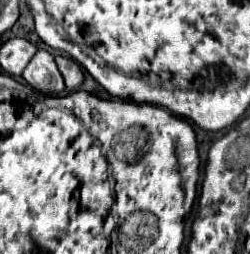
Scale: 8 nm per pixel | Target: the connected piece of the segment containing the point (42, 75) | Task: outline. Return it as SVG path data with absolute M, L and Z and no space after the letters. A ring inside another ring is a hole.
M38 51L28 67L24 69L22 77L28 85L32 85L36 91L46 95L60 95L64 93L64 81L62 75L54 63L54 57L48 51Z

